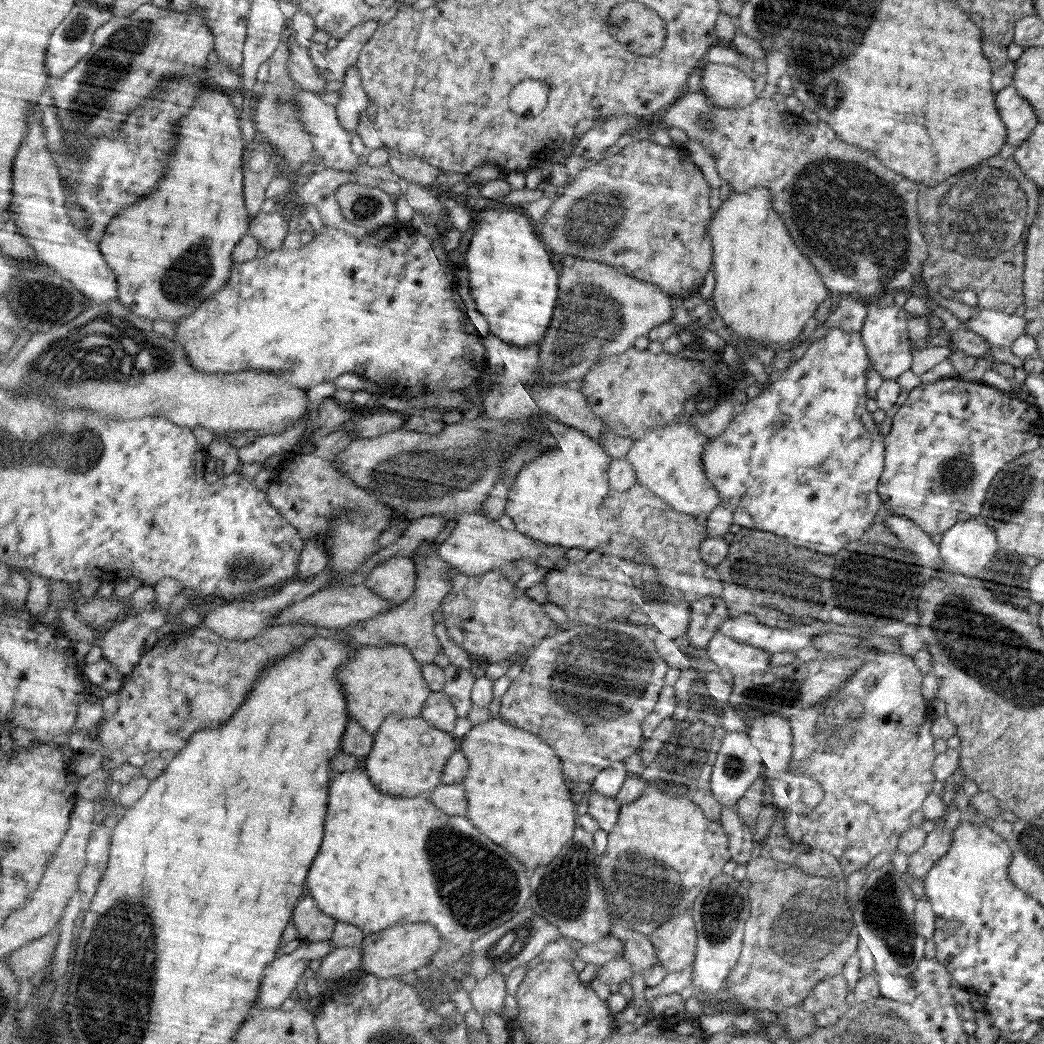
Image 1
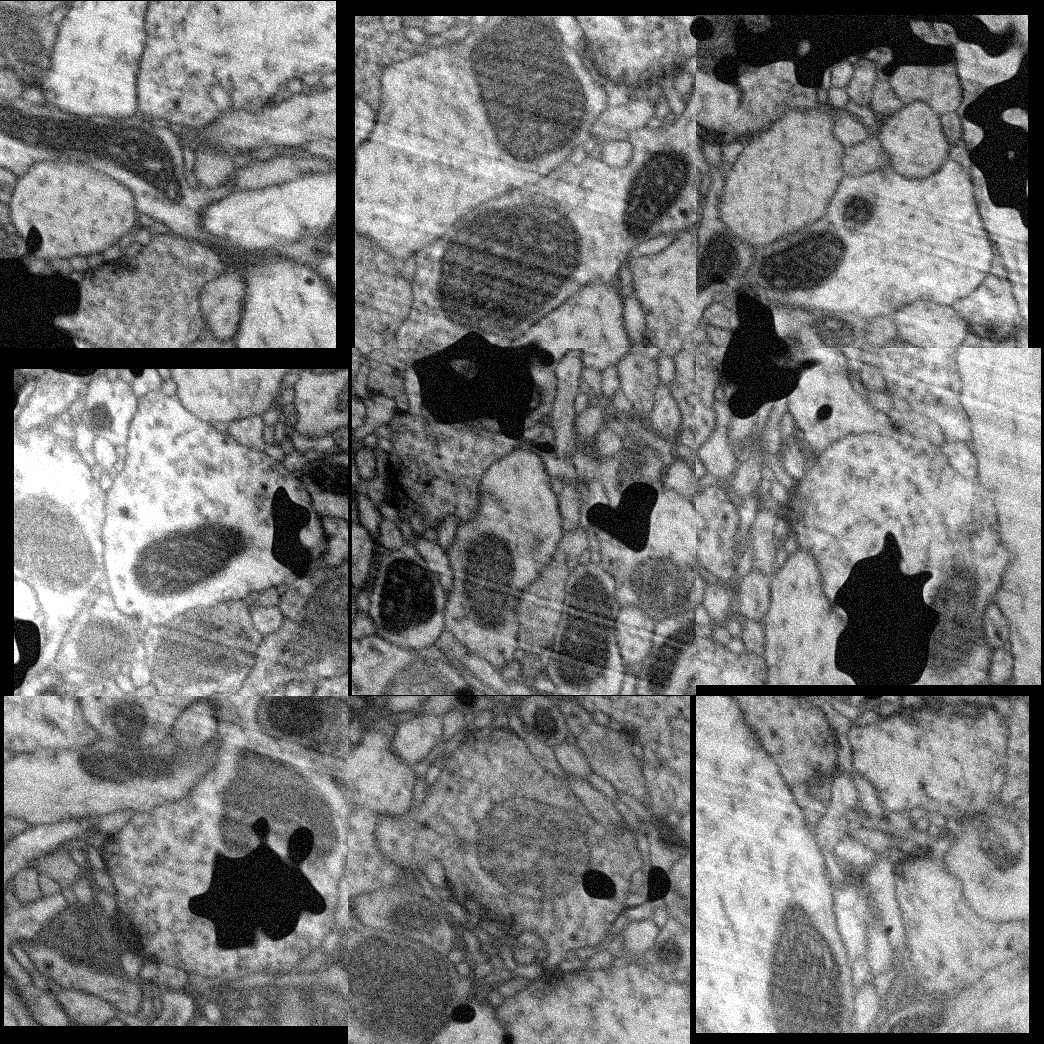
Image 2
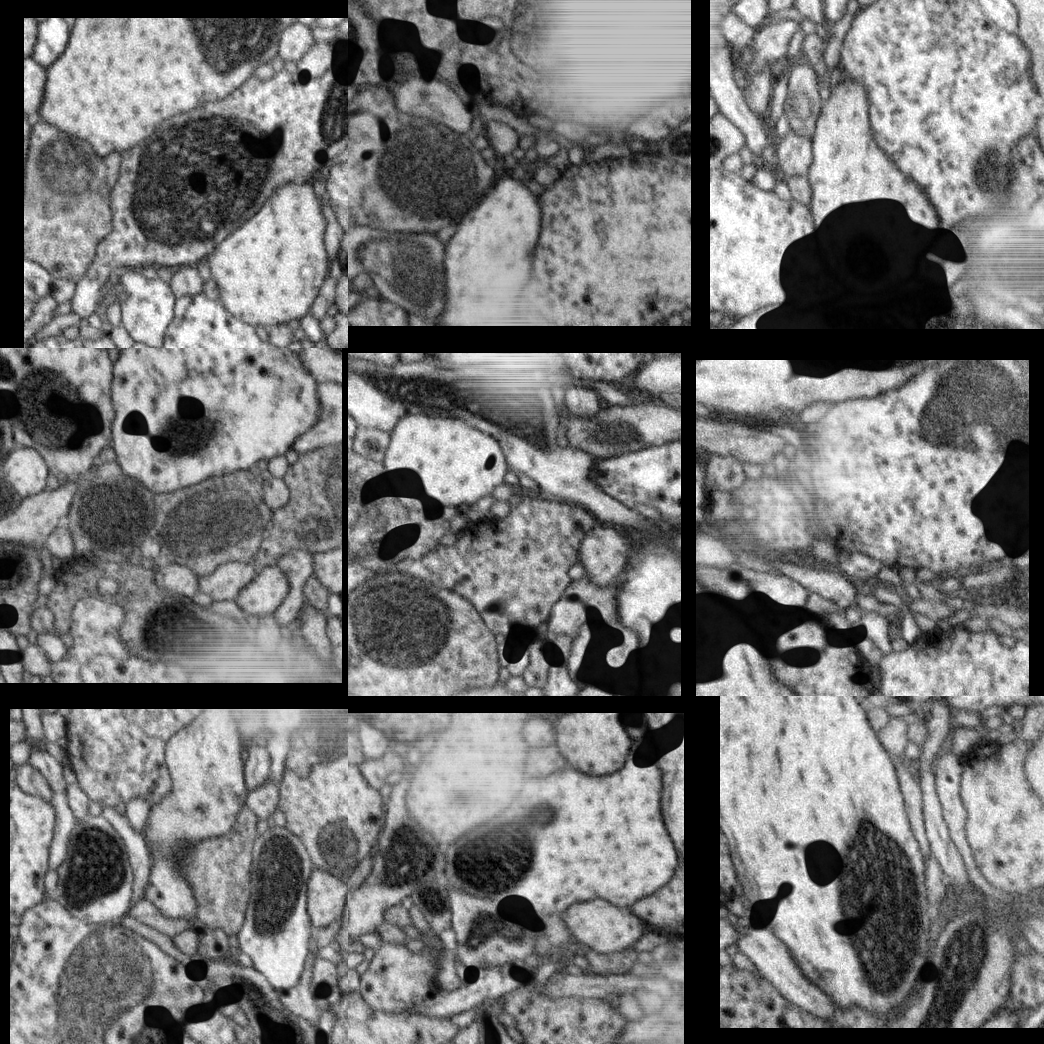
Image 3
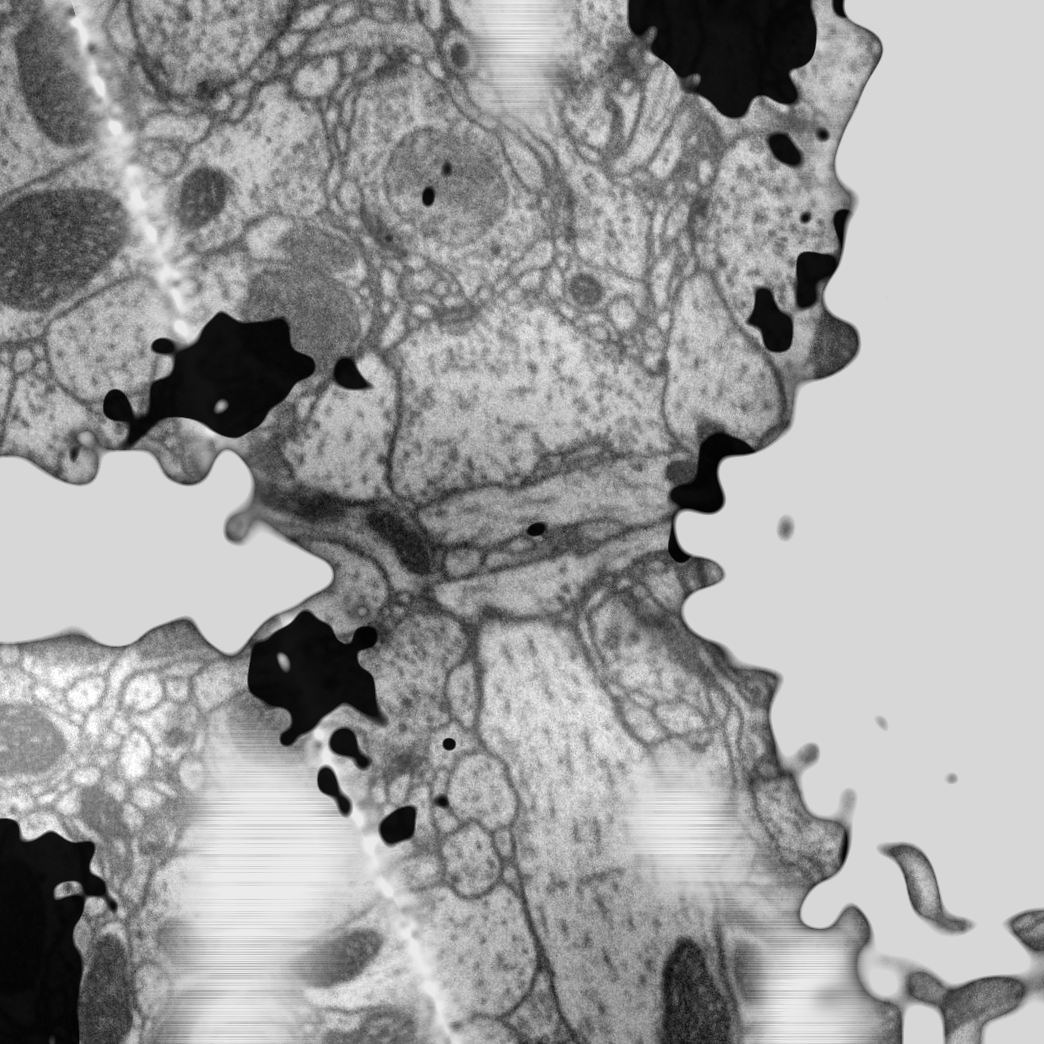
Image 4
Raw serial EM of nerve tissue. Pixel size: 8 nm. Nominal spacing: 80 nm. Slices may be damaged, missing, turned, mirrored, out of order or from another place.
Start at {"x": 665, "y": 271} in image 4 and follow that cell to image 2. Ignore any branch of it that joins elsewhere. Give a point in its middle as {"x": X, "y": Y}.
{"x": 751, "y": 594}

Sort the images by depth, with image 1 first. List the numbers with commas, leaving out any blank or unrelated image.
1, 3, 2, 4

